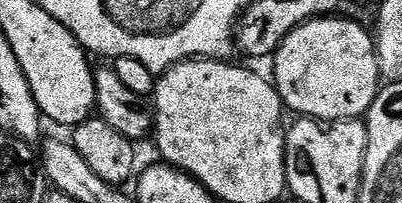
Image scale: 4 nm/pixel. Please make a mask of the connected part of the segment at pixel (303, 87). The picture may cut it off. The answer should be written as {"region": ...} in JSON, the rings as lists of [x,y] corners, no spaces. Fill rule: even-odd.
{"region":[[[312,18],[299,28],[292,30],[281,42],[277,53],[272,55],[273,74],[271,81],[277,87],[286,111],[294,110],[301,118],[315,118],[324,124],[342,122],[348,118],[364,119],[368,115],[377,91],[383,85],[377,44],[372,33],[369,34],[357,22],[349,18]]]}

